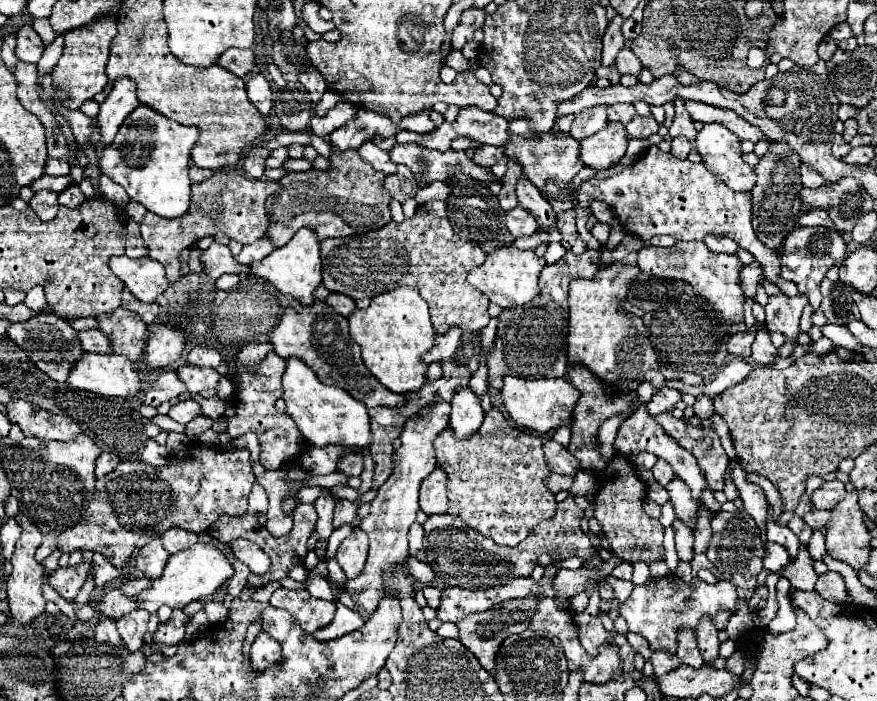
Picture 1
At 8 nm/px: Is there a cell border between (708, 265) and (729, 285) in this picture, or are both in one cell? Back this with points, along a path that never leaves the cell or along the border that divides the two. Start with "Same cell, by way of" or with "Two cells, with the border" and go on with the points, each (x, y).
Same cell, by way of (722, 275), (725, 289)

